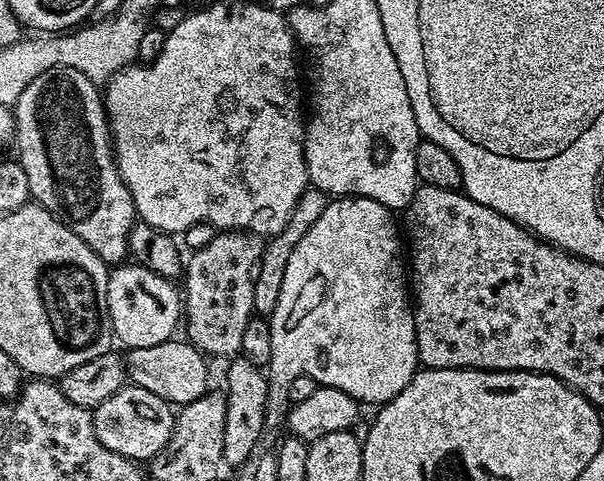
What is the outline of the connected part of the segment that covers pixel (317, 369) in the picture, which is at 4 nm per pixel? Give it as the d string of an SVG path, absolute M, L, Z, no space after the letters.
M368 197L331 199L328 200L325 211L321 211L321 219L317 219L317 223L313 223L313 227L309 227L309 231L305 231L301 243L297 243L297 247L291 249L289 264L285 267L285 283L281 283L281 296L277 298L277 307L269 314L273 355L267 373L267 410L263 424L264 430L271 431L271 429L279 428L282 430L284 428L289 412L287 388L289 383L293 383L293 379L298 377L337 379L339 389L345 391L345 395L349 395L364 406L375 405L374 407L386 405L394 397L401 395L401 391L405 391L405 387L409 387L413 375L420 368L417 335L415 334L415 310L413 297L409 292L409 273L405 268L405 245L401 240L401 229L400 226L399 229L395 226L395 221L391 217L394 217L392 210Z

